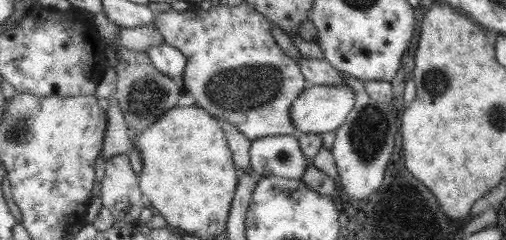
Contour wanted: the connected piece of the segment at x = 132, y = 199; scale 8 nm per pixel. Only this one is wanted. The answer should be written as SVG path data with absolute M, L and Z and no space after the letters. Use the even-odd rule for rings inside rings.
M128 153L106 159L101 199L102 205L111 210L118 224L137 224L137 217L145 205L145 195L140 188L140 177L127 156Z

